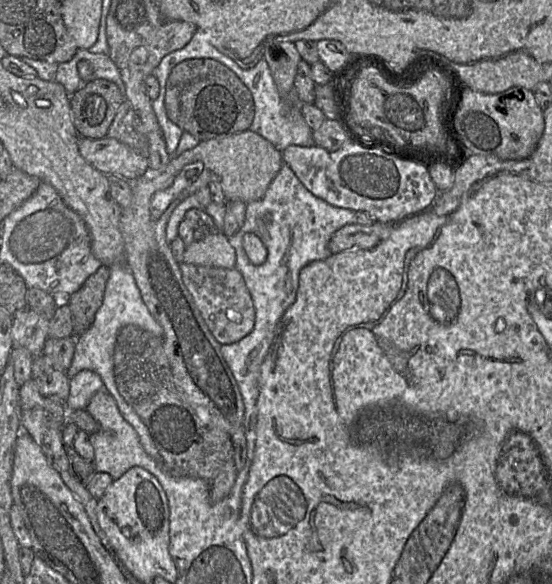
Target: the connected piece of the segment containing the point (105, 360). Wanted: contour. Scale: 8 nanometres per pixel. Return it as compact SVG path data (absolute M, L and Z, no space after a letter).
M123 256L121 260L116 261L110 266L110 275L106 283L102 305L98 309L90 328L83 334L75 337L73 359L65 373L69 378L82 370L92 370L98 373L103 380L105 391L115 399L121 415L136 431L144 451L151 458L163 464L146 426L134 409L121 396L115 381L114 352L116 337L119 329L128 324L139 326L156 336L163 337L163 328L143 301L134 276L126 263L125 256Z

